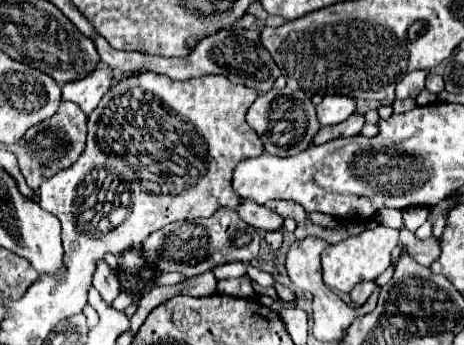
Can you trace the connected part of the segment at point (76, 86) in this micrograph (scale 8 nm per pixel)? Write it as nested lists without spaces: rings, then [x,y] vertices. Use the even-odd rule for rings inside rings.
[[[98,63],[98,69],[90,73],[90,77],[64,85],[62,99],[78,103],[80,109],[90,115],[98,107],[98,101],[104,97],[104,93],[112,87],[112,73],[114,69],[110,69],[110,65]]]

